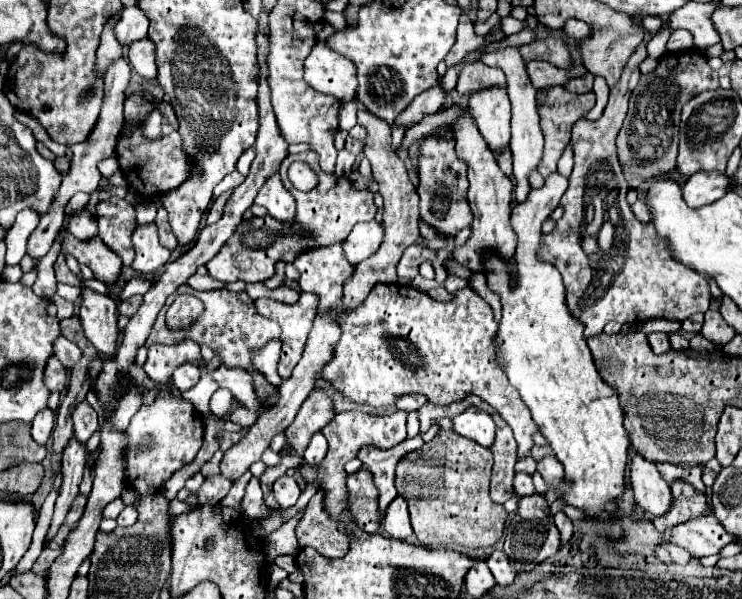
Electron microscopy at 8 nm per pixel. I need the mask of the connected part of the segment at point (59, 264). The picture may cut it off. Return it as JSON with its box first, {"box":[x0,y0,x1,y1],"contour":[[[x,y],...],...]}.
{"box":[54,254,84,288],"contour":[[[60,254],[58,256],[58,260],[56,260],[56,266],[54,266],[54,270],[56,270],[56,278],[58,278],[58,282],[64,282],[64,284],[70,284],[70,286],[78,286],[78,288],[82,288],[84,284],[82,284],[82,280],[66,266],[66,260],[64,260],[64,256]]]}

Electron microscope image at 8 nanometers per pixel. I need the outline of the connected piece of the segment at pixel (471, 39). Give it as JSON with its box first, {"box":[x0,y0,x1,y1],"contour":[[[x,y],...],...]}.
{"box":[444,14,484,68],"contour":[[[462,14],[462,16],[460,16],[460,26],[458,26],[458,40],[456,40],[454,48],[448,52],[448,56],[444,58],[446,66],[448,66],[448,68],[450,68],[450,66],[456,66],[468,52],[476,50],[482,42],[484,42],[484,38],[480,38],[480,36],[474,34],[474,24],[472,24],[472,20],[470,20],[466,14]]]}

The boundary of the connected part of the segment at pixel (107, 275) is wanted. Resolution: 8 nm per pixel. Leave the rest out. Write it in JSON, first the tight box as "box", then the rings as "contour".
{"box":[62,234,122,284],"contour":[[[64,234],[62,252],[72,254],[80,264],[86,264],[94,272],[94,278],[104,284],[112,284],[120,276],[122,260],[108,246],[104,246],[98,236],[80,242],[72,234]]]}

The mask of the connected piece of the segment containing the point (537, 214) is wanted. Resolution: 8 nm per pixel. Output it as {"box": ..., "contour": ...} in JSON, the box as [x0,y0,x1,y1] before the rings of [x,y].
{"box":[486,172,630,542],"contour":[[[554,172],[546,178],[540,190],[532,190],[522,204],[512,208],[510,222],[518,236],[518,248],[516,248],[518,286],[510,288],[508,272],[506,272],[510,264],[504,264],[500,258],[492,254],[488,254],[488,260],[486,260],[488,268],[492,270],[490,274],[486,274],[486,280],[488,280],[488,286],[494,292],[498,292],[502,298],[502,320],[498,324],[498,334],[496,334],[500,364],[506,370],[510,384],[516,386],[522,400],[530,408],[534,422],[538,424],[540,432],[548,440],[556,458],[562,462],[564,480],[570,482],[568,492],[560,496],[560,500],[564,504],[580,508],[596,534],[602,534],[610,538],[612,542],[620,542],[624,540],[624,532],[622,532],[622,526],[616,524],[614,520],[616,512],[608,510],[608,504],[614,504],[618,496],[622,496],[624,486],[626,486],[624,474],[626,474],[626,464],[628,464],[630,438],[622,424],[624,412],[620,408],[616,390],[602,380],[602,376],[598,374],[594,366],[590,348],[586,346],[586,340],[582,336],[584,326],[576,318],[568,316],[568,308],[564,308],[564,284],[560,280],[560,272],[556,272],[552,264],[544,264],[536,260],[536,248],[540,248],[540,240],[542,240],[540,226],[546,218],[550,218],[552,210],[558,206],[566,188],[568,188],[568,178],[562,176],[560,172]]]}

